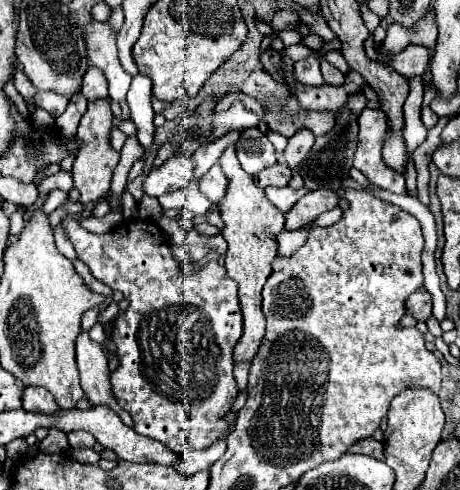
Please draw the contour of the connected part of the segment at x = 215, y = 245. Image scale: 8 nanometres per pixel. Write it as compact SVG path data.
M193 230L193 232L187 232L187 242L189 242L189 254L193 256L193 260L201 260L209 252L217 252L217 254L227 252L227 242L223 240L221 234L215 238L205 238L197 230Z

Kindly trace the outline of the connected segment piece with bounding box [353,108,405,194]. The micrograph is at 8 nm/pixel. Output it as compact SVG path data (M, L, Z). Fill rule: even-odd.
M365 108L361 112L359 120L359 140L357 140L357 152L353 166L365 174L365 178L395 194L405 192L405 178L399 174L399 170L387 168L387 164L381 158L381 148L387 132L387 116L379 108Z

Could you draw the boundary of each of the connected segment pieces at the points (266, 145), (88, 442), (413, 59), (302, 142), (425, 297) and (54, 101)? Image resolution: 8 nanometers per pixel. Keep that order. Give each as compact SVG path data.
M247 128L241 132L241 136L237 140L237 158L243 166L243 170L251 176L259 174L261 170L265 170L277 162L273 144L257 128Z
M81 430L81 432L69 432L67 434L67 442L69 442L71 448L91 448L97 440L89 432Z
M415 44L407 46L397 56L393 54L393 58L391 58L393 70L397 70L399 74L403 74L407 78L415 76L415 74L427 76L429 74L429 62L431 62L431 50L425 46L415 46Z
M297 130L289 138L289 144L287 144L285 152L281 154L281 162L287 162L291 166L291 170L293 170L293 178L291 178L291 184L289 184L291 188L301 188L303 186L299 166L305 160L305 156L309 154L313 142L315 142L315 136L313 136L311 130Z
M427 290L413 292L411 298L407 298L407 312L415 318L425 322L431 316L431 294Z
M37 92L35 104L43 110L47 110L51 116L59 116L65 112L69 100L65 96L59 96L57 92Z

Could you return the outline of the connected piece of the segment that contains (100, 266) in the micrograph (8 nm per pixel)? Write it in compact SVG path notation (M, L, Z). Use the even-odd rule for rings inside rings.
M63 218L61 226L75 246L77 258L89 266L91 274L113 290L123 292L129 300L129 308L117 316L111 336L119 354L119 366L111 374L111 384L119 406L133 418L133 430L163 442L177 454L209 448L227 434L229 424L223 418L237 396L233 346L241 338L243 318L235 280L231 280L225 268L215 260L195 270L191 276L179 276L179 260L171 254L171 246L161 228L151 220L127 220L105 234L85 230L75 218Z

